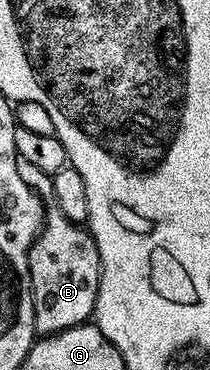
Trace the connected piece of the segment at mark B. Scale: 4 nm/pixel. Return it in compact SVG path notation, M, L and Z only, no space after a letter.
M20 157L17 163L17 171L21 175L21 180L25 183L29 183L29 187L33 192L43 200L43 228L41 232L35 236L35 242L31 245L31 250L29 251L29 275L31 276L31 294L33 295L33 311L35 312L35 332L39 337L49 337L52 333L60 333L65 331L69 327L77 327L84 323L90 322L92 320L95 311L95 300L97 299L97 291L99 290L99 256L97 255L97 249L93 249L93 242L95 242L94 237L91 236L90 232L85 235L79 233L79 237L75 235L75 231L63 227L63 220L67 217L65 211L61 211L61 207L57 207L57 195L53 191L53 183L51 182L51 174L41 171L38 167L29 163L29 159Z

